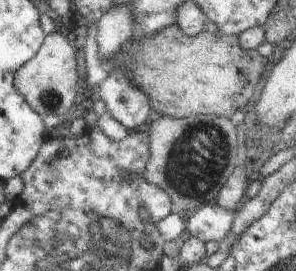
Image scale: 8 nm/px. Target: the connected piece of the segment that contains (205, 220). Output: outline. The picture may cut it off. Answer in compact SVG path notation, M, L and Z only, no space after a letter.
M206 204L186 221L186 230L203 244L216 241L221 244L229 235L236 211L218 204Z

